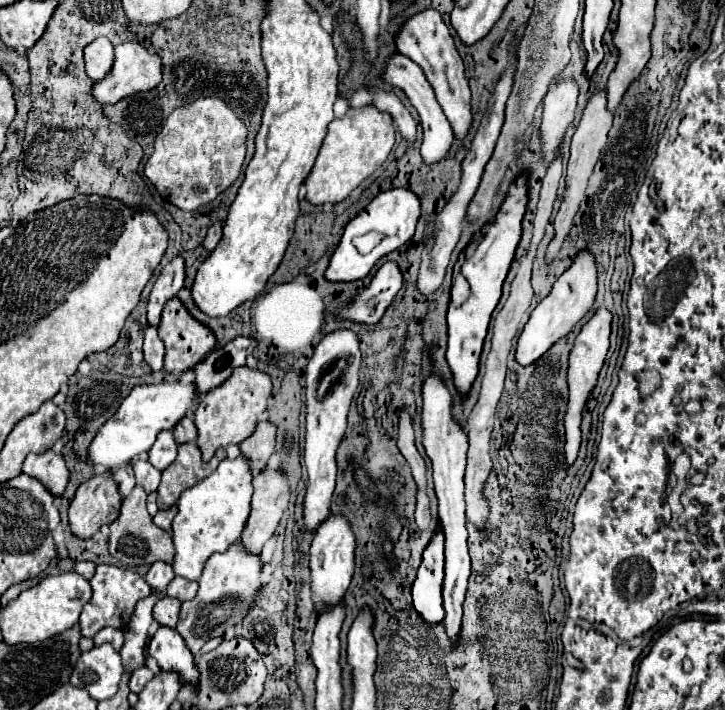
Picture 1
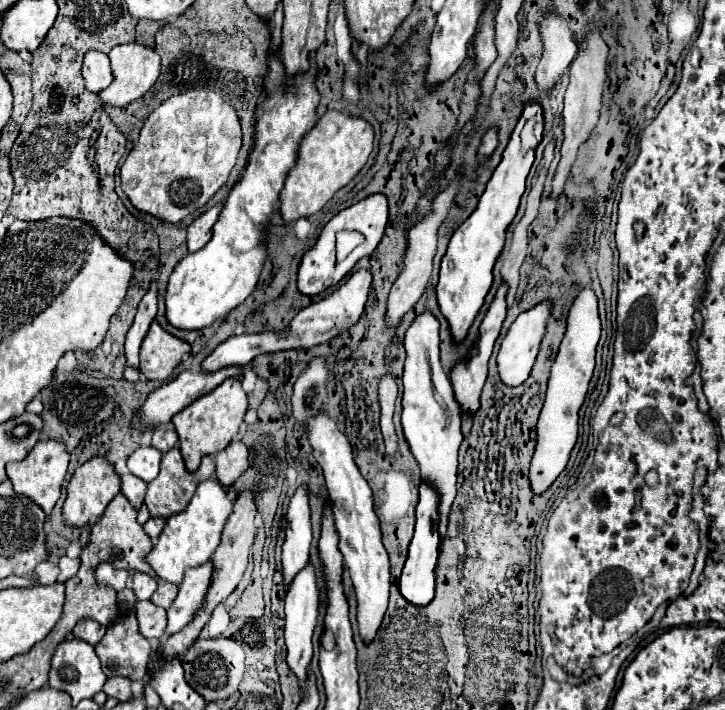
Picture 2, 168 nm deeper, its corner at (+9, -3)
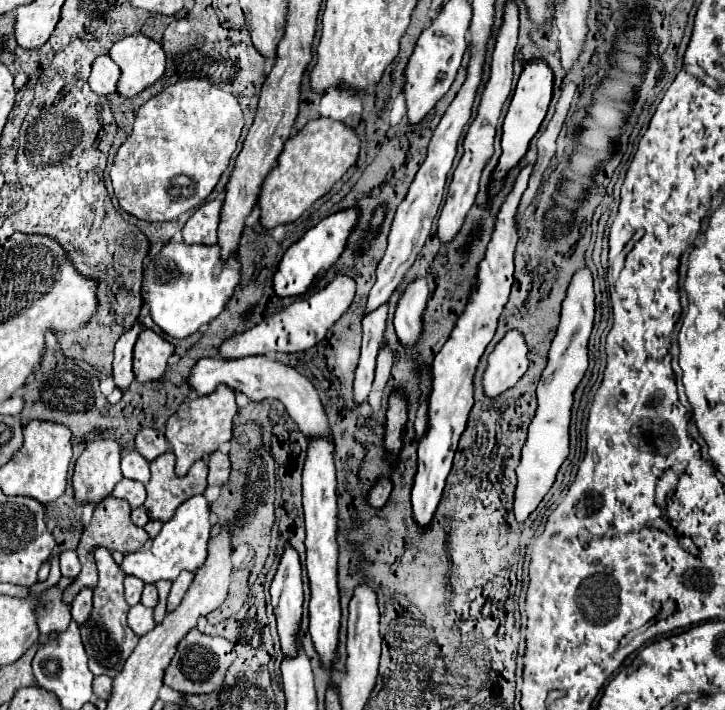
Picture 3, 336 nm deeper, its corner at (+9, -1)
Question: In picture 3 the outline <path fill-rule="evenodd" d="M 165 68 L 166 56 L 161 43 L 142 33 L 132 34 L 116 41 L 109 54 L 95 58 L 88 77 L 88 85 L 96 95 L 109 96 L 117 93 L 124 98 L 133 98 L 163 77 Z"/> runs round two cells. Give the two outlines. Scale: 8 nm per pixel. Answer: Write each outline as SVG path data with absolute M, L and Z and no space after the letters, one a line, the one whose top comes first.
M132 34L113 44L109 55L119 66L121 75L116 93L133 98L163 77L166 56L161 43L144 34Z
M109 54L97 56L91 67L88 85L96 95L116 93L121 71Z

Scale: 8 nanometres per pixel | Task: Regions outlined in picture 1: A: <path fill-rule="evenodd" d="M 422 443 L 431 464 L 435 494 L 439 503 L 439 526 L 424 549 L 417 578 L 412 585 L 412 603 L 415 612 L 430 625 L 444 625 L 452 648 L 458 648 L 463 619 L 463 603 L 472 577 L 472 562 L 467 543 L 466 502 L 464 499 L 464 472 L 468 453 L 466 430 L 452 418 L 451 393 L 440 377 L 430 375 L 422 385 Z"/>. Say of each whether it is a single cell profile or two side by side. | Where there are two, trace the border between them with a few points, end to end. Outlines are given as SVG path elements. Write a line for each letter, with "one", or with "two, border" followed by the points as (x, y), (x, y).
A: two, border (438, 526), (443, 533), (444, 576), (441, 596), (444, 616), (442, 623)

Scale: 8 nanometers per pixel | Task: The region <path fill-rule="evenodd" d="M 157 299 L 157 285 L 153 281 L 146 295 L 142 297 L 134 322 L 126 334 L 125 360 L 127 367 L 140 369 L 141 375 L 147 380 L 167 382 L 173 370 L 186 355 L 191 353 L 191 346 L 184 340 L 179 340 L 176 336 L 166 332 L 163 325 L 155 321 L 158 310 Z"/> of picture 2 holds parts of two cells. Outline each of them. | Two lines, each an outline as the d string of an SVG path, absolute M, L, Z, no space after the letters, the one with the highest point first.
M153 281L146 295L142 297L134 322L126 334L124 351L127 367L139 369L140 346L148 329L150 329L150 325L155 321L158 310L157 299L157 285Z
M152 322L139 350L139 369L147 380L167 382L173 370L186 355L191 346L164 330L161 323Z

